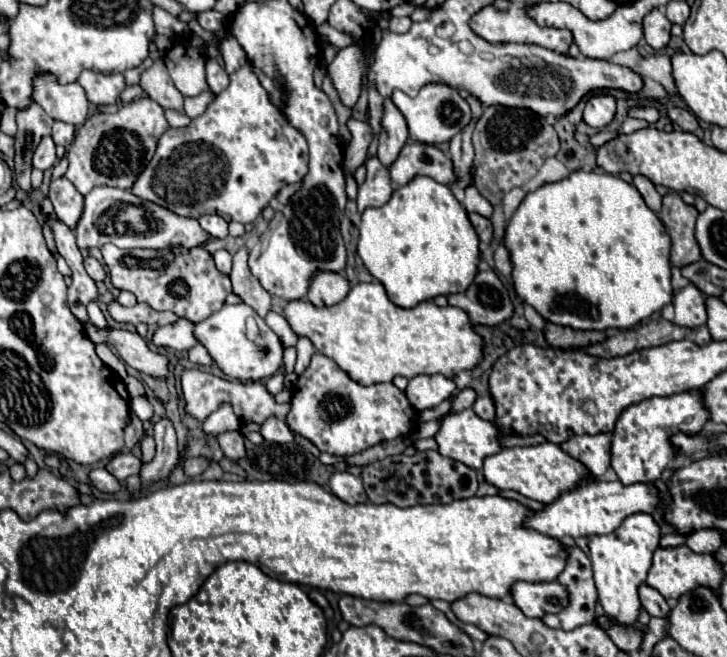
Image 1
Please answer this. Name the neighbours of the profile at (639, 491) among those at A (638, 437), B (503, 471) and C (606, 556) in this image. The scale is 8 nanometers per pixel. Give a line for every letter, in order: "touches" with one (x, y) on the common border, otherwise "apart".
A: touches (633, 483)
B: touches (567, 490)
C: touches (620, 524)

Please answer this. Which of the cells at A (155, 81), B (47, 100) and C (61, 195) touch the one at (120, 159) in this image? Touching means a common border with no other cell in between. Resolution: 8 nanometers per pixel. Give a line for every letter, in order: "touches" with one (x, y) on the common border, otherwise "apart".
A: touches (154, 101)
B: touches (84, 121)
C: touches (73, 184)

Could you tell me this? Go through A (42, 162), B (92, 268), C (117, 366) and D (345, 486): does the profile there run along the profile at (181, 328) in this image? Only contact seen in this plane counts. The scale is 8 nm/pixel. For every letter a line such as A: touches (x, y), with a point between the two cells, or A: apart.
A: apart
B: apart
C: apart
D: apart

